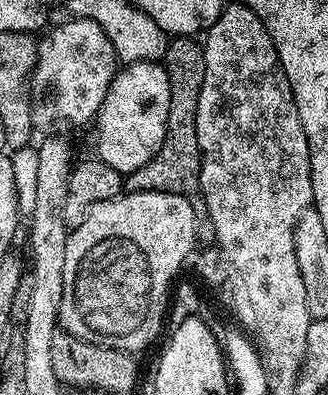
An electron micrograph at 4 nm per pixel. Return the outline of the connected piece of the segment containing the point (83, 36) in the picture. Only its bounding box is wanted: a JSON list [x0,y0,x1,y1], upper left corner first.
[28,18,116,130]

